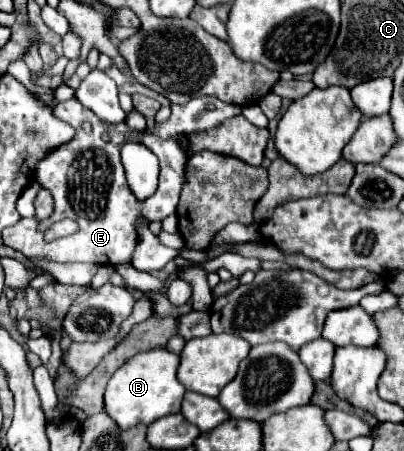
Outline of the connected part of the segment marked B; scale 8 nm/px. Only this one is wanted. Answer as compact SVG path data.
M156 347L134 355L126 361L108 381L104 393L104 411L120 429L130 429L136 425L150 425L156 419L178 413L186 389L176 379L180 357L166 351L166 347Z

